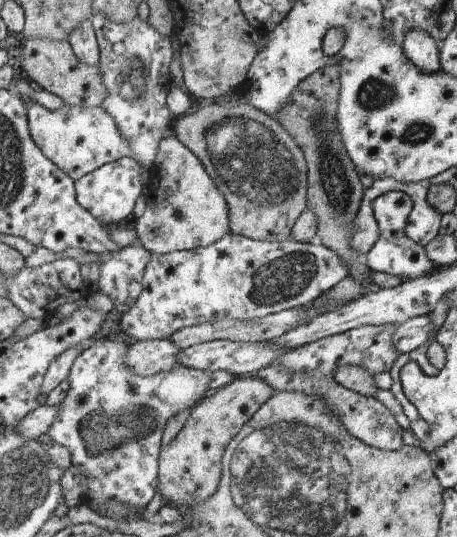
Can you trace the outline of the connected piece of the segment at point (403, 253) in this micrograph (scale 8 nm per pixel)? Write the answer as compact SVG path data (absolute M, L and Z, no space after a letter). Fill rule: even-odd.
M391 191L375 201L375 214L379 223L380 239L367 255L368 265L372 271L392 274L412 281L438 269L434 262L428 258L426 247L407 237L407 220L412 214L412 210L412 198L401 191Z

